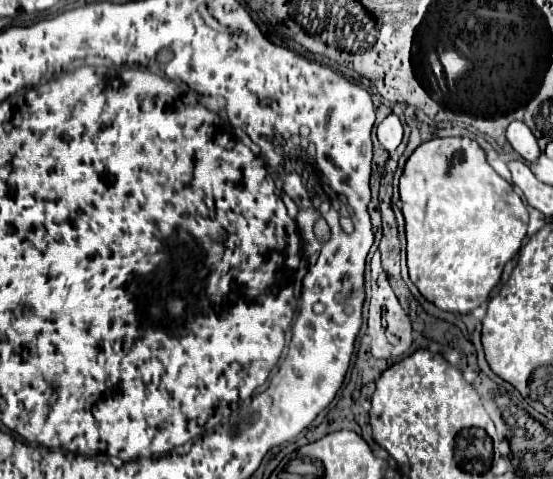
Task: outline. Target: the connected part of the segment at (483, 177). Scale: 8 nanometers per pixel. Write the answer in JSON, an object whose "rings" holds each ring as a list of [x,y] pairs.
{"rings":[[[469,137],[431,139],[419,145],[405,163],[399,193],[407,231],[409,277],[421,295],[449,313],[469,313],[485,303],[489,291],[499,283],[505,263],[513,259],[523,245],[529,211],[513,187],[487,163],[481,145]]]}

